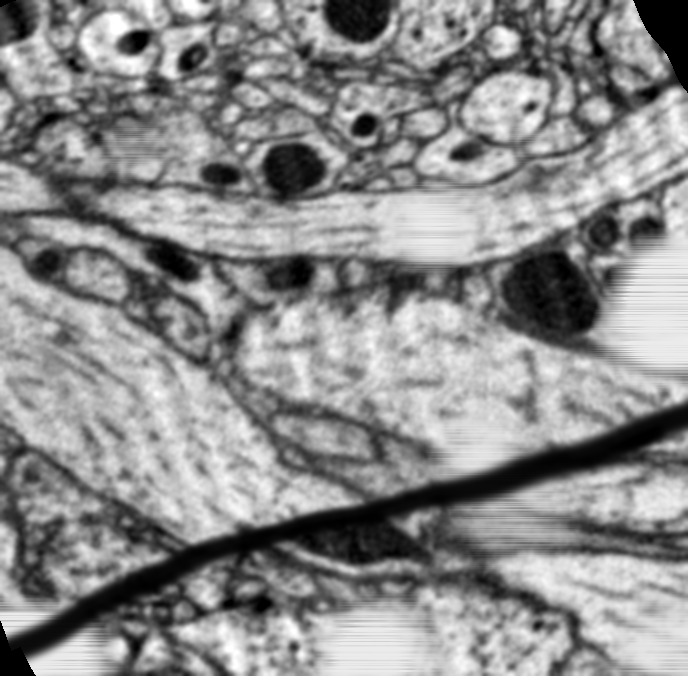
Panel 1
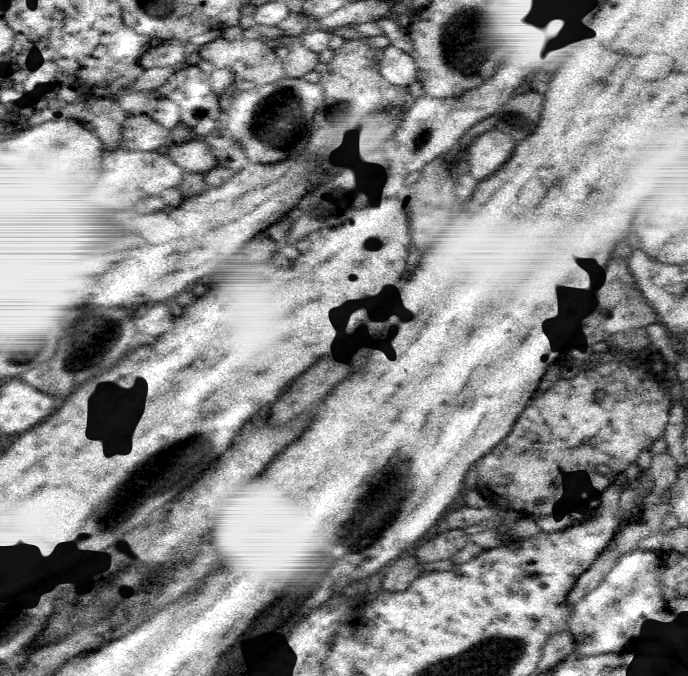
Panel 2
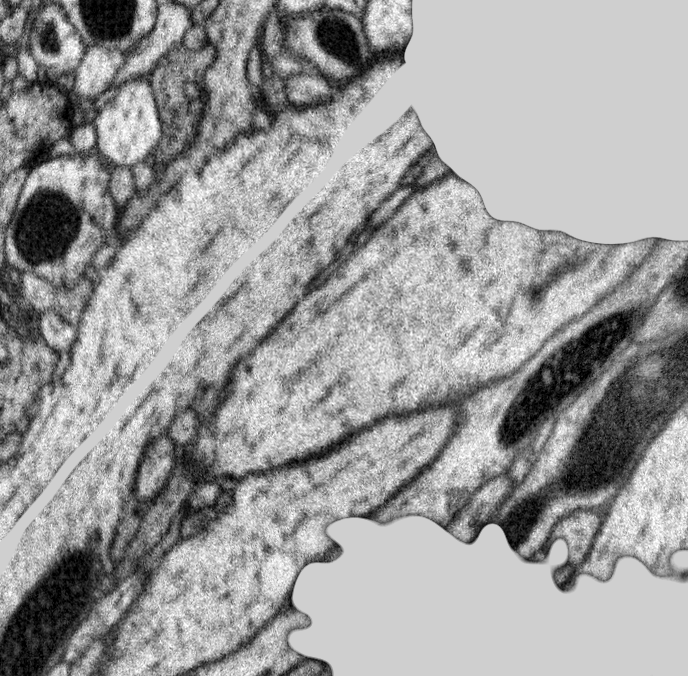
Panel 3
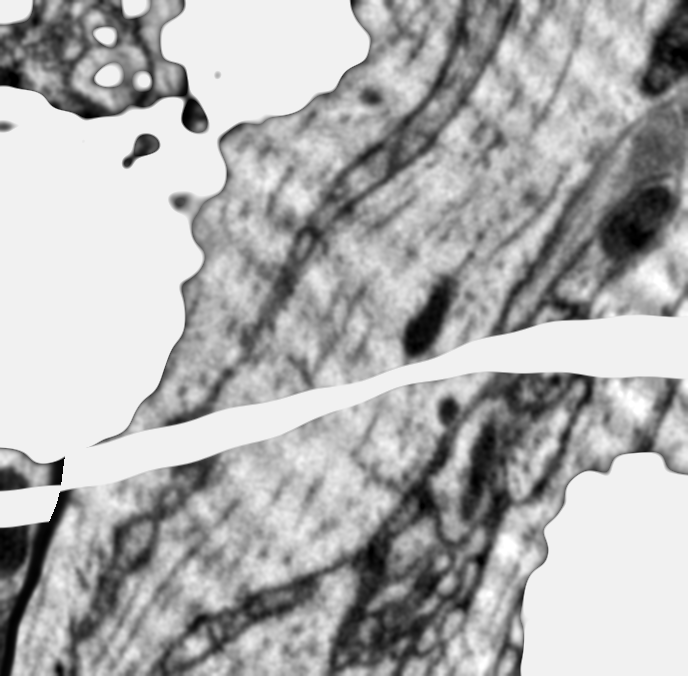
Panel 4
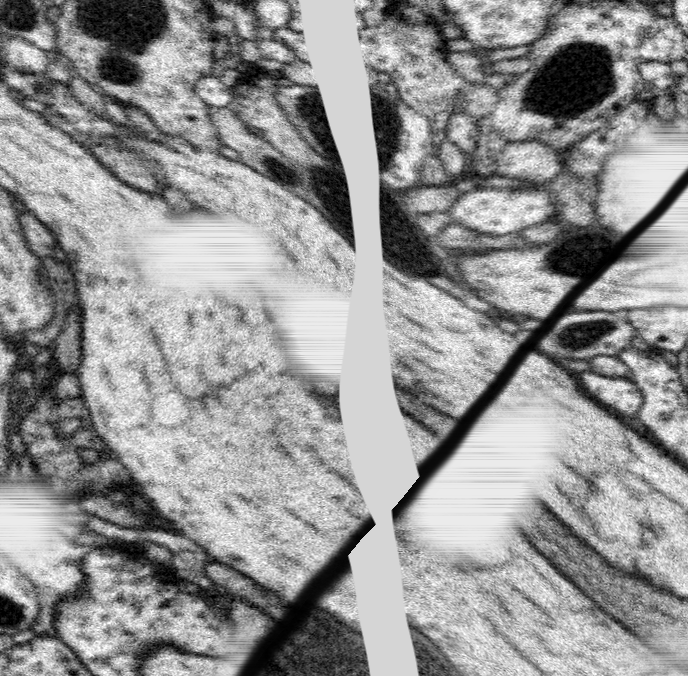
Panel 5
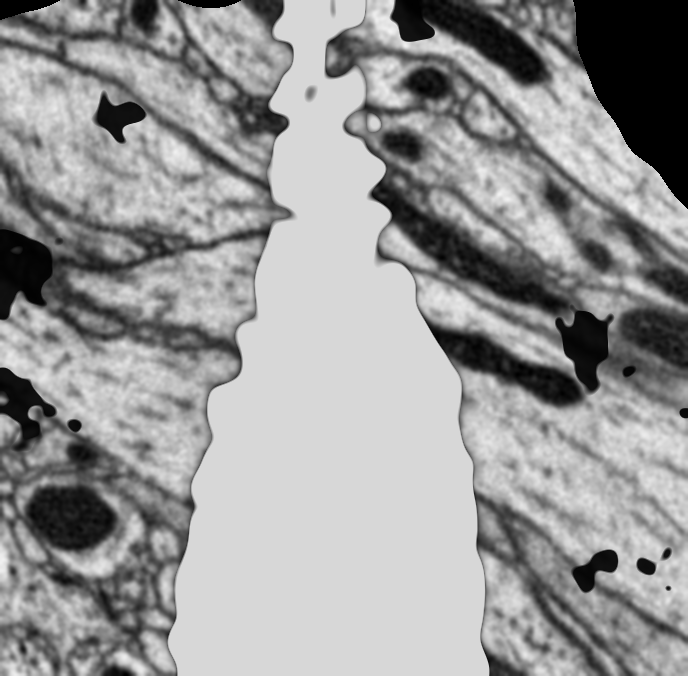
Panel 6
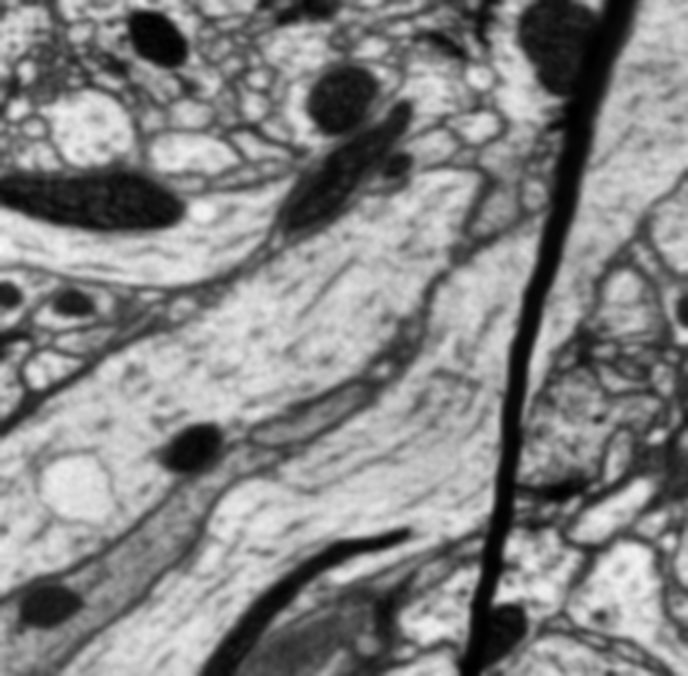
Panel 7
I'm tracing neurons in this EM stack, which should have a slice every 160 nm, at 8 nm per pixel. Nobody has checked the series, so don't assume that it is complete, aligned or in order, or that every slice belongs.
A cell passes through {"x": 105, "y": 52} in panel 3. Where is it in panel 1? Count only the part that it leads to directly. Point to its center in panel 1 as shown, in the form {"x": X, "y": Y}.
{"x": 427, "y": 122}

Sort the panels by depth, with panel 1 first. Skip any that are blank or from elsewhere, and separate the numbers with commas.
1, 2, 7, 5, 4, 6, 3

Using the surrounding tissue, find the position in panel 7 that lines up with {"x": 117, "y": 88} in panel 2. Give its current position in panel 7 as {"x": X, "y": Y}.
{"x": 161, "y": 57}

